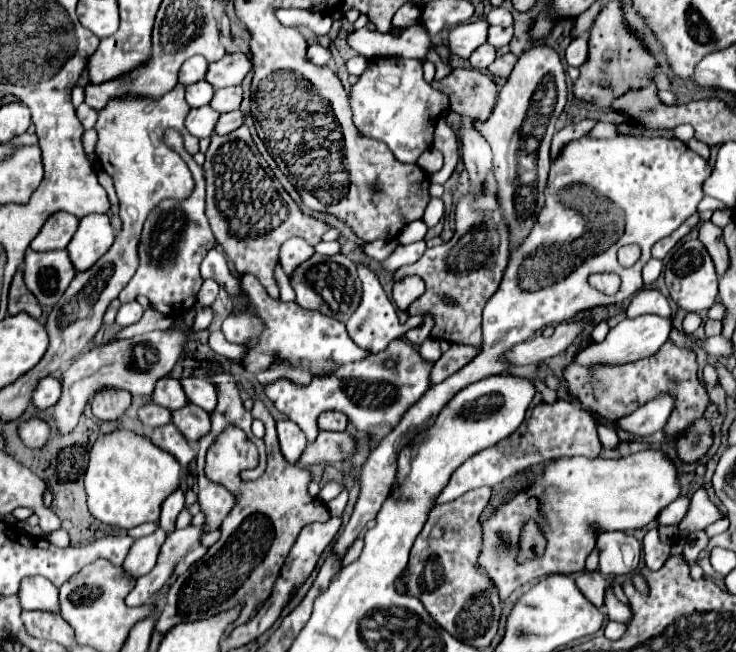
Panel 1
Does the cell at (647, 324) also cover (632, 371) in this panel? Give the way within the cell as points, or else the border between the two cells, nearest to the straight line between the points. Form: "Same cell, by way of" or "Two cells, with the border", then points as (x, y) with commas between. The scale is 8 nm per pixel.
Two cells, with the border (575, 359), (588, 368), (593, 366), (621, 365), (656, 354), (659, 348), (669, 339)

